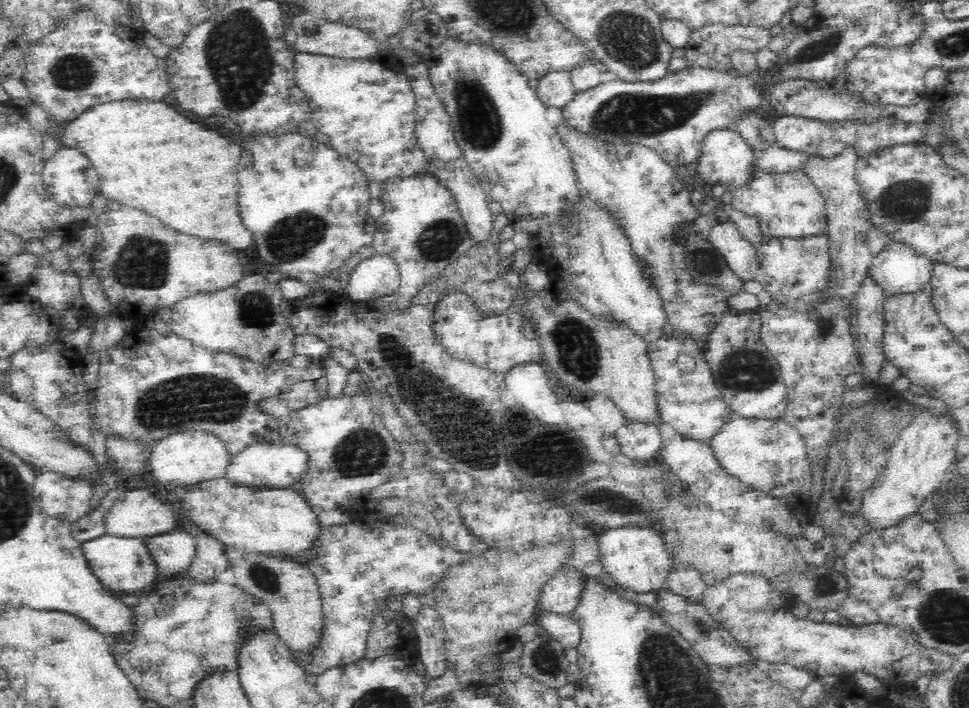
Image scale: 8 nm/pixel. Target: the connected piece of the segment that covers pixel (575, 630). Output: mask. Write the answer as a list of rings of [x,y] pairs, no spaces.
[[[548,611],[541,612],[535,621],[534,629],[546,632],[565,647],[577,647],[582,638],[581,628],[571,616]]]

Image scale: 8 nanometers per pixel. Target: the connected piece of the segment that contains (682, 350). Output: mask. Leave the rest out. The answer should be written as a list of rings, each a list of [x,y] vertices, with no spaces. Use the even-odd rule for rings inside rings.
[[[665,329],[657,339],[647,343],[647,353],[655,378],[658,415],[668,433],[708,442],[720,427],[730,422],[732,410],[717,388],[700,340],[682,331]]]

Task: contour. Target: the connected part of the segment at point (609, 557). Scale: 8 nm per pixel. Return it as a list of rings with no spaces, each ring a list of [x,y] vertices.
[[[624,526],[615,530],[598,531],[597,539],[603,570],[620,589],[630,593],[648,594],[665,588],[666,579],[674,563],[664,539],[656,531],[644,527]]]

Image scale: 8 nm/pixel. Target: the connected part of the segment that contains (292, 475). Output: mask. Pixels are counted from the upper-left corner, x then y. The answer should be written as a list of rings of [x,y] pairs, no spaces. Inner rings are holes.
[[[284,439],[255,442],[231,456],[231,464],[225,475],[238,485],[291,488],[294,482],[300,482],[307,472],[309,461],[310,456],[293,442]]]

